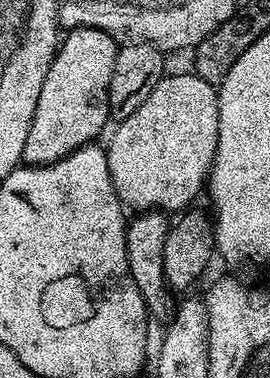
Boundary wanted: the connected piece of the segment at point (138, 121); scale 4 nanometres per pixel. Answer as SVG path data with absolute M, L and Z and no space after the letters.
M194 72L169 73L159 80L150 97L129 118L117 123L117 129L104 149L112 185L125 207L136 208L132 210L138 212L158 209L180 212L197 196L198 190L205 187L217 150L218 96L217 87L198 78Z

